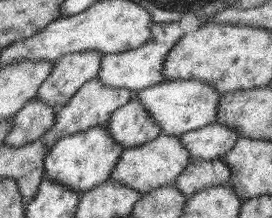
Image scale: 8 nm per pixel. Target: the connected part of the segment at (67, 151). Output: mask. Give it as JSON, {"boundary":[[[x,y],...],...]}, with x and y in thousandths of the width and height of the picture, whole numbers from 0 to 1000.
{"boundary":[[[357,578],[254,615],[210,642],[180,683],[162,734],[162,812],[173,826],[224,835],[287,890],[305,890],[364,858],[412,812],[412,789],[426,775],[456,688],[456,674],[404,615],[393,578]]]}

